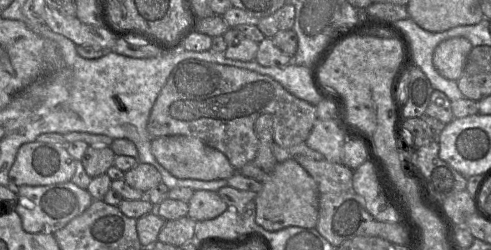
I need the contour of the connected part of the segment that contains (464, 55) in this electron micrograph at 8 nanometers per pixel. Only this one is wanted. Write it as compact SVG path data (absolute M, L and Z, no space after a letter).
M463 37L444 40L433 52L433 65L442 77L457 81L462 75L472 48L469 40Z

